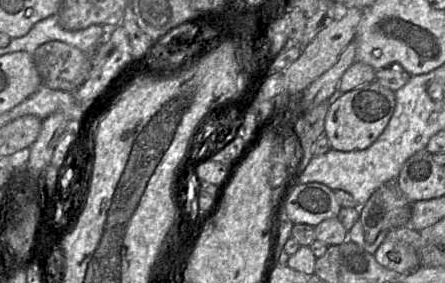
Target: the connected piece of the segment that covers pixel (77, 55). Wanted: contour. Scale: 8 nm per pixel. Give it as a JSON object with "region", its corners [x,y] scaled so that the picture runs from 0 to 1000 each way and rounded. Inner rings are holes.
{"region":[[[112,145],[72,191],[94,300],[164,325],[196,279],[204,198],[137,145]]]}

